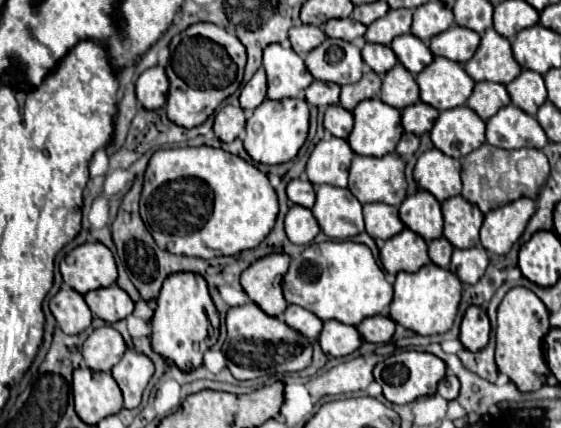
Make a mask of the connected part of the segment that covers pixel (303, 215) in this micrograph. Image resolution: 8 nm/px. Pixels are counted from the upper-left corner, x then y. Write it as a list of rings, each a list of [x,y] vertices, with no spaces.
[[[292,205],[286,215],[286,235],[292,243],[308,245],[314,241],[314,237],[320,233],[320,225],[316,223],[316,217],[310,209]]]

